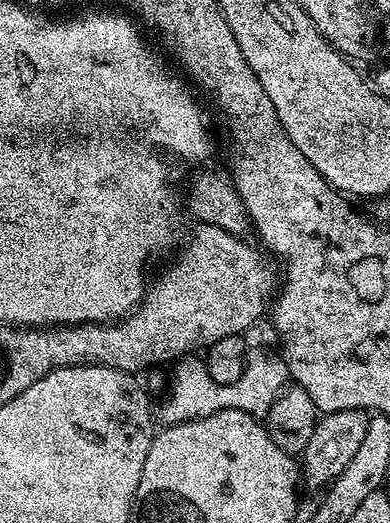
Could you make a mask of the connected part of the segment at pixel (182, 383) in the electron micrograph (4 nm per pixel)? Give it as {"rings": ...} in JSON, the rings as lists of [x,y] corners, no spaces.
{"rings":[[[257,349],[245,358],[245,370],[241,378],[230,385],[215,383],[207,375],[207,367],[204,360],[190,355],[174,364],[173,378],[168,378],[169,394],[159,409],[159,417],[165,425],[178,425],[184,421],[194,421],[200,417],[206,417],[212,413],[218,413],[220,409],[241,409],[244,413],[254,415],[268,414],[271,403],[286,388],[290,380],[289,370],[285,362],[276,352],[268,353],[265,349]]]}

